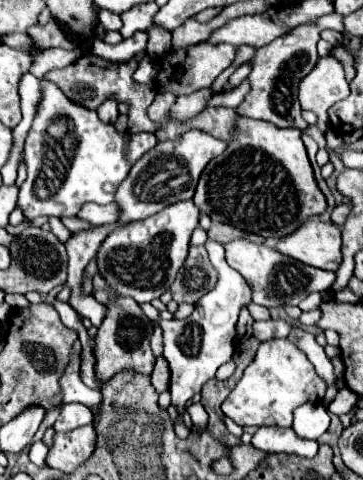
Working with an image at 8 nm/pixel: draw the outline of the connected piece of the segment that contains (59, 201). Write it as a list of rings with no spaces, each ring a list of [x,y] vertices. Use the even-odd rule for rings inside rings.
[[[41,80],[41,84],[43,100],[25,142],[29,174],[19,188],[17,208],[23,212],[25,220],[35,220],[37,216],[77,216],[87,202],[113,202],[117,186],[127,178],[135,160],[157,144],[155,134],[127,134],[129,154],[125,158],[125,138],[117,134],[113,124],[101,122],[95,110],[79,108],[79,104],[67,100],[55,84],[47,80]]]

